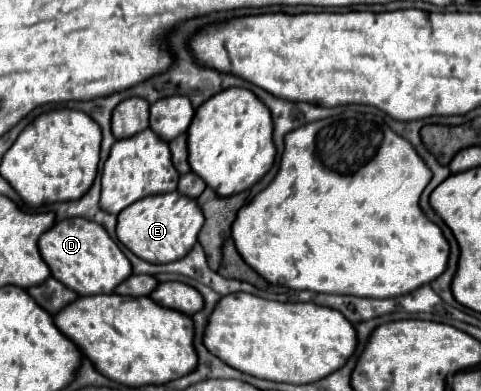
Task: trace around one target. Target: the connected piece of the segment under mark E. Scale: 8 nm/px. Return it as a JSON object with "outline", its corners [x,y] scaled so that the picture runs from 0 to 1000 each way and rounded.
{"outline":[[[358,488],[341,499],[299,504],[274,519],[270,529],[262,529],[262,540],[245,550],[241,601],[245,616],[291,662],[308,673],[353,673],[358,662],[378,662],[403,632],[420,570],[424,570],[424,550],[407,509]]]}

